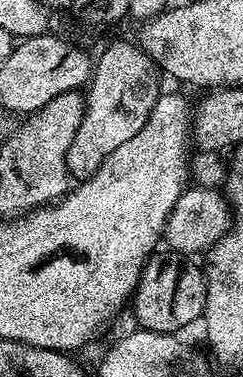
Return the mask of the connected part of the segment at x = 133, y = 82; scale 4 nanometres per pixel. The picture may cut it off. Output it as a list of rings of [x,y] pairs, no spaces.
[[[118,40],[112,43],[93,65],[84,100],[85,114],[66,157],[66,168],[73,179],[90,178],[112,152],[136,136],[150,119],[152,108],[162,93],[157,66],[140,46],[130,42]]]

